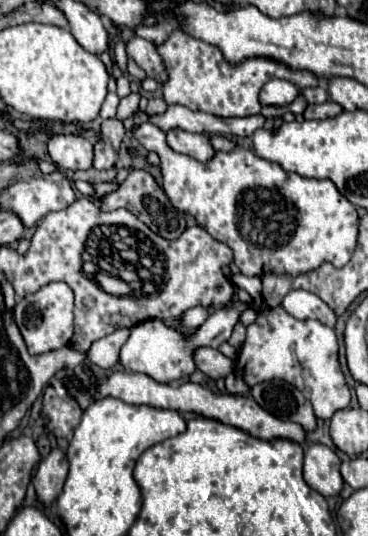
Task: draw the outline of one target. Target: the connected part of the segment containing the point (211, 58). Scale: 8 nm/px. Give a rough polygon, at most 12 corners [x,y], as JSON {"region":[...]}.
{"region":[[175,29],[157,47],[167,105],[217,117],[301,115],[305,97],[261,105],[269,79],[319,85],[255,57],[229,65],[221,51]]}

